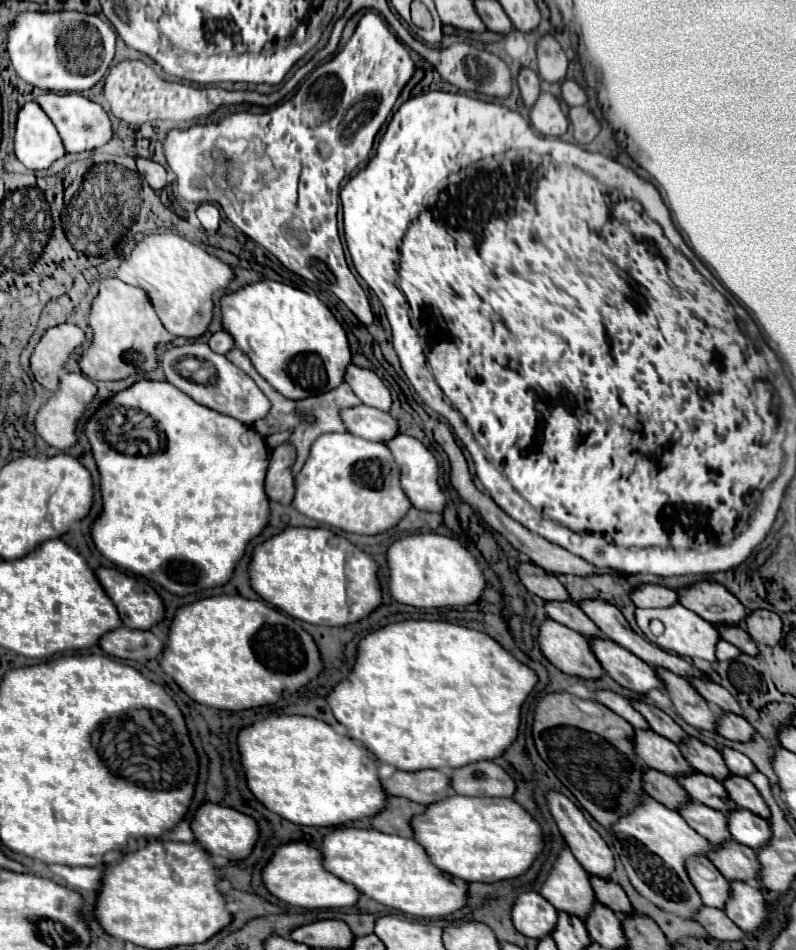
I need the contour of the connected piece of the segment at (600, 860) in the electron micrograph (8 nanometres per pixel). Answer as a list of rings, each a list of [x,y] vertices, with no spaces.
[[[550,792],[548,794],[548,804],[550,804],[552,816],[556,818],[556,824],[558,824],[560,832],[562,832],[562,836],[566,838],[572,854],[584,866],[584,870],[588,874],[592,874],[592,876],[602,876],[602,880],[612,880],[612,874],[616,870],[614,854],[612,854],[610,846],[602,840],[602,836],[588,824],[588,820],[580,812],[580,808],[574,802],[570,802],[566,796],[562,796],[560,792]]]

